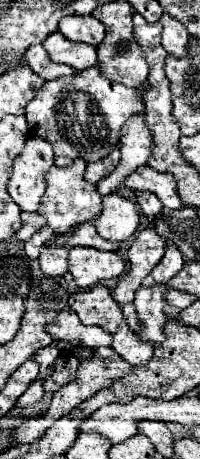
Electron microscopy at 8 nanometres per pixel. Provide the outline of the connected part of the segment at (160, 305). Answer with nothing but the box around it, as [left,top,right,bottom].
[134,286,170,342]

